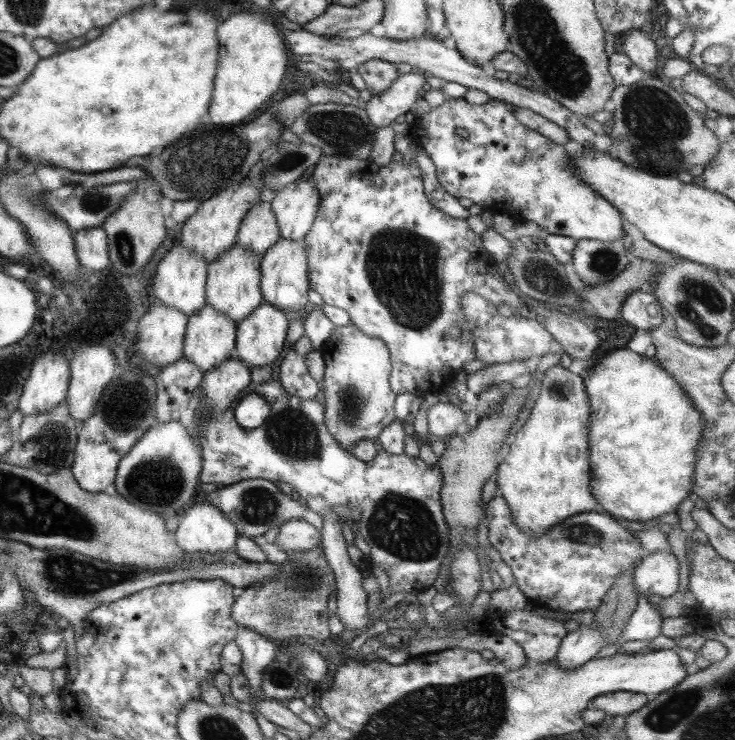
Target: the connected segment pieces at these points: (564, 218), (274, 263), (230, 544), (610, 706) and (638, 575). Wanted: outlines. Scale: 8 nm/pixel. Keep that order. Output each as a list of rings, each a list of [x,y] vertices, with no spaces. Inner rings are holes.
[[[445,98],[441,106],[435,106],[408,124],[412,141],[426,153],[435,167],[435,176],[443,190],[453,198],[469,198],[473,210],[482,210],[490,216],[507,214],[516,221],[534,222],[548,234],[581,239],[611,242],[623,237],[623,227],[617,208],[585,182],[573,174],[571,155],[565,153],[563,144],[556,144],[537,131],[517,122],[513,104],[489,98],[484,104],[469,104],[462,98]],[[456,128],[466,130],[465,139],[458,138]]]
[[[280,238],[273,243],[273,246],[265,250],[260,262],[259,288],[263,301],[288,315],[297,315],[307,304],[307,290],[310,288],[307,264],[302,241]]]
[[[198,492],[193,500],[192,506],[185,508],[179,514],[178,525],[176,530],[171,534],[173,540],[177,543],[177,547],[185,554],[191,555],[193,552],[223,552],[223,554],[233,554],[235,550],[235,538],[239,534],[235,527],[221,514],[221,510],[217,510],[215,506],[211,506],[207,502],[205,494]]]
[[[609,692],[595,696],[591,700],[589,707],[602,710],[606,714],[608,721],[615,715],[629,715],[639,710],[646,702],[647,698],[644,694]]]
[[[670,551],[653,552],[643,556],[634,567],[633,586],[641,594],[654,598],[667,598],[677,590],[679,562]]]

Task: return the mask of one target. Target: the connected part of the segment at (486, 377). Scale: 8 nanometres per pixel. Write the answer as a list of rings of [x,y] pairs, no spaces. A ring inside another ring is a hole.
[[[513,361],[509,364],[489,365],[466,376],[466,388],[475,395],[481,395],[483,390],[491,385],[501,386],[502,382],[511,383],[516,377],[528,373],[523,361]]]

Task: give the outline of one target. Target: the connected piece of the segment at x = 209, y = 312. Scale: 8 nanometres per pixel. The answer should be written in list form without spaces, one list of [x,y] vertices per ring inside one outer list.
[[[205,304],[201,310],[195,310],[188,316],[185,337],[182,347],[182,358],[193,364],[202,374],[214,367],[220,366],[223,362],[232,358],[236,342],[236,323],[227,314],[213,310]]]

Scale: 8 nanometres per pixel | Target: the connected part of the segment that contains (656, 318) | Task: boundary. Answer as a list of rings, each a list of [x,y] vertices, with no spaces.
[[[635,290],[621,303],[620,318],[632,328],[645,332],[654,330],[662,322],[663,310],[651,292]]]

